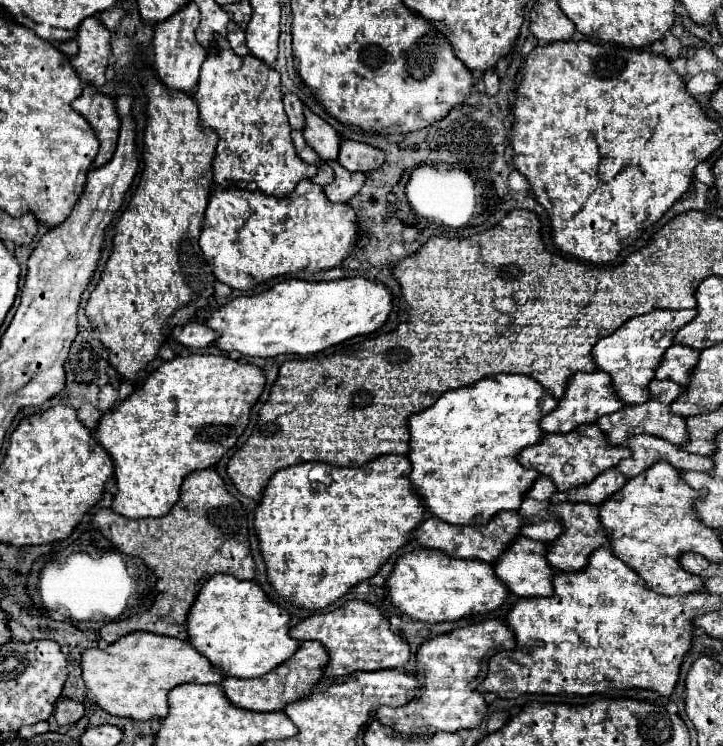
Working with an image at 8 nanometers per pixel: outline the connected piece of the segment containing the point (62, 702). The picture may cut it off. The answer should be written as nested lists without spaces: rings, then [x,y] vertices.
[[[61,696],[57,702],[55,702],[55,720],[59,726],[71,726],[75,724],[81,716],[85,714],[85,708],[81,702],[77,700],[71,700],[67,696]]]

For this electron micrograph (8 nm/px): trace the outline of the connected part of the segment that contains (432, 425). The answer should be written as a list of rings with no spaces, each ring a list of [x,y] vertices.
[[[493,376],[483,378],[471,386],[445,392],[431,408],[413,414],[409,418],[411,432],[411,452],[409,460],[413,464],[411,482],[417,494],[423,498],[427,510],[449,522],[449,524],[485,524],[489,518],[503,510],[517,512],[521,508],[523,496],[529,492],[533,482],[539,478],[537,470],[529,470],[517,462],[517,454],[537,444],[545,434],[539,426],[547,412],[553,412],[557,400],[533,378],[529,376]]]

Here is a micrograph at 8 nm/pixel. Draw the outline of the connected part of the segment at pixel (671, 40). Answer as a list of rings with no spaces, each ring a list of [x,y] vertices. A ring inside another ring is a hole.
[[[667,34],[663,38],[663,44],[665,44],[665,56],[675,60],[675,58],[681,58],[683,56],[683,46],[679,42],[679,38],[675,38],[673,34]]]

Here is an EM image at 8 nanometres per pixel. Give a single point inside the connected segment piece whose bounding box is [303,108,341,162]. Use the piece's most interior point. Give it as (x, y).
(319, 135)

